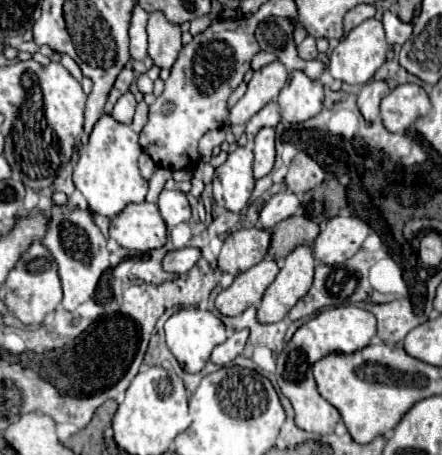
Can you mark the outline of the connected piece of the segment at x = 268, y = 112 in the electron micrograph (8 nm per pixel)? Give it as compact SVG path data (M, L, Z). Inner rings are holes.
M267 103L257 115L253 115L247 121L247 137L255 137L255 133L263 127L275 127L281 121L279 105L277 103Z

